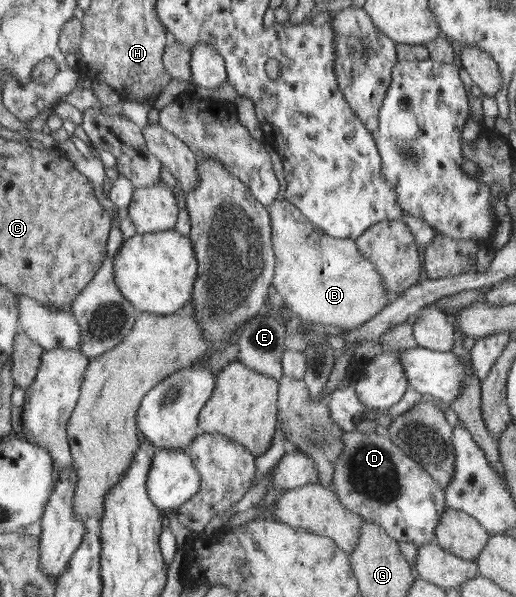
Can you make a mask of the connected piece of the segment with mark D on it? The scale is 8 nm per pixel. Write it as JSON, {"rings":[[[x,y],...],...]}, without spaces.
{"rings":[[[345,432],[343,443],[345,453],[339,454],[333,476],[333,490],[338,493],[343,505],[369,523],[377,523],[397,541],[408,541],[418,547],[433,539],[434,529],[445,509],[445,489],[427,473],[426,468],[409,457],[389,435],[384,436],[379,432]]]}

